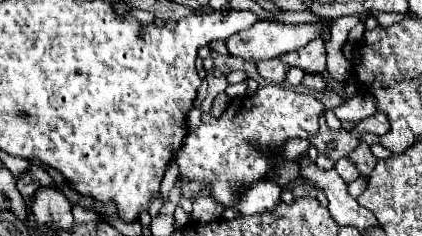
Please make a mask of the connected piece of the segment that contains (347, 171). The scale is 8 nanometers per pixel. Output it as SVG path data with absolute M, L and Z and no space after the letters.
M347 157L341 158L336 161L334 169L336 169L338 173L340 173L340 176L347 184L360 177L359 171Z

